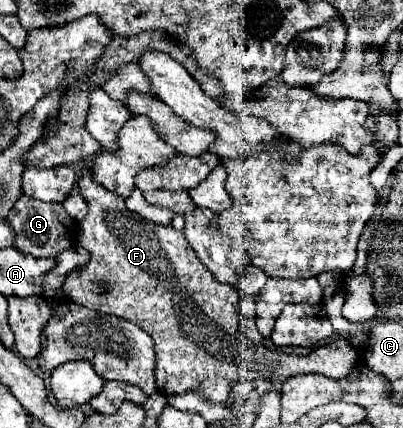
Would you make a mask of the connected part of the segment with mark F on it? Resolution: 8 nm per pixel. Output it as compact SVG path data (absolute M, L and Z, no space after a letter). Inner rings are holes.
M83 168L77 186L79 194L85 198L89 206L87 218L79 224L77 240L83 248L91 252L91 260L83 268L69 272L69 282L63 284L63 292L75 304L81 304L101 314L115 314L121 316L123 320L137 324L155 340L157 350L155 378L157 390L163 396L183 394L185 390L193 390L193 386L201 386L201 394L205 394L205 398L209 398L211 402L225 402L223 396L231 390L233 382L253 380L259 378L261 374L271 374L271 378L279 380L297 374L325 374L331 378L343 378L355 366L357 348L341 338L321 344L309 356L289 356L245 338L237 328L237 304L239 304L237 290L213 278L213 274L201 264L201 260L197 258L197 254L193 252L193 248L189 246L181 232L177 232L171 226L157 226L149 220L143 220L139 214L129 212L125 208L125 202L115 194L109 194L109 190L105 190L101 184L97 184L91 178L91 170L87 168ZM101 284L107 284L105 294L97 294Z

